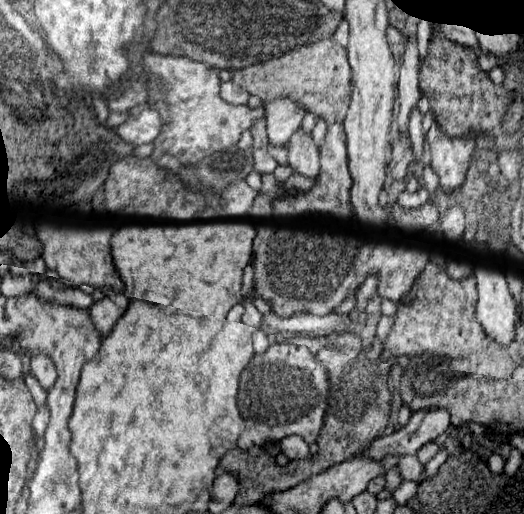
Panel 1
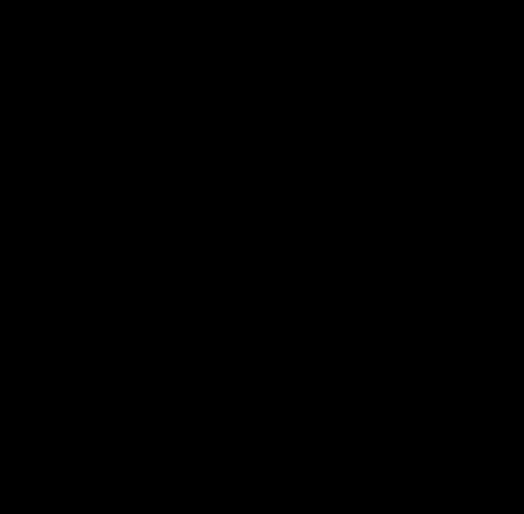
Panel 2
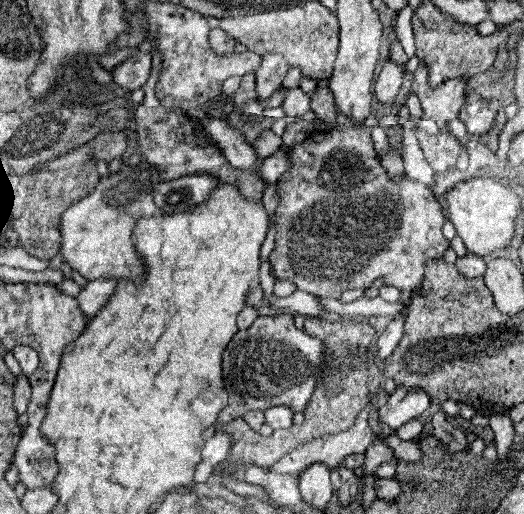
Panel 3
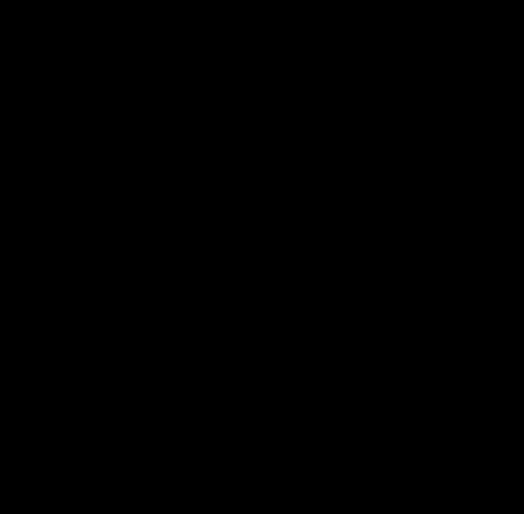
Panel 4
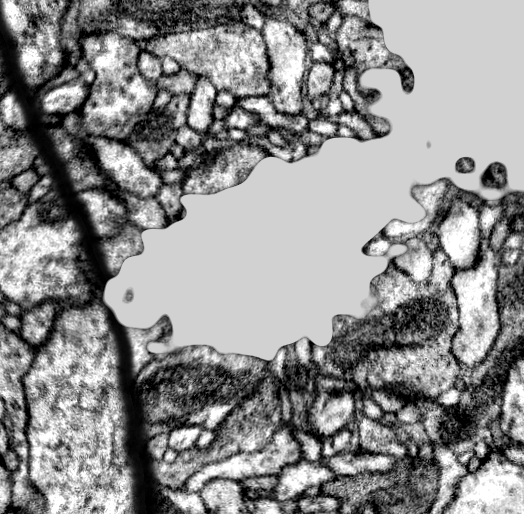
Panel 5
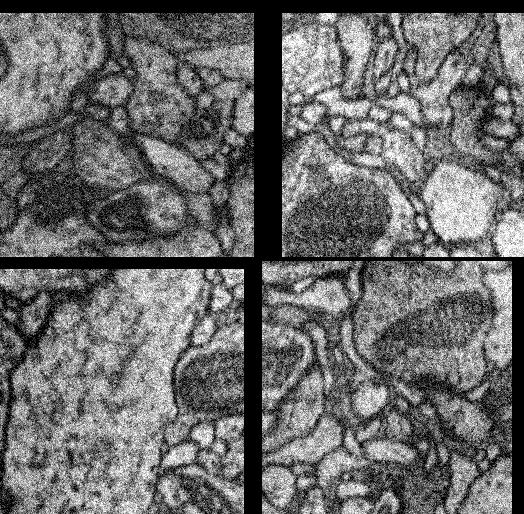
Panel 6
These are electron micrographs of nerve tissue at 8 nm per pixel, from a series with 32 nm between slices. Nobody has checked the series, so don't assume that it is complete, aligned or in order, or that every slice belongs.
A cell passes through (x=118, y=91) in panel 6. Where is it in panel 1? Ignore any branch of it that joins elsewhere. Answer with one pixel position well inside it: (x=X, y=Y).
(x=141, y=129)

